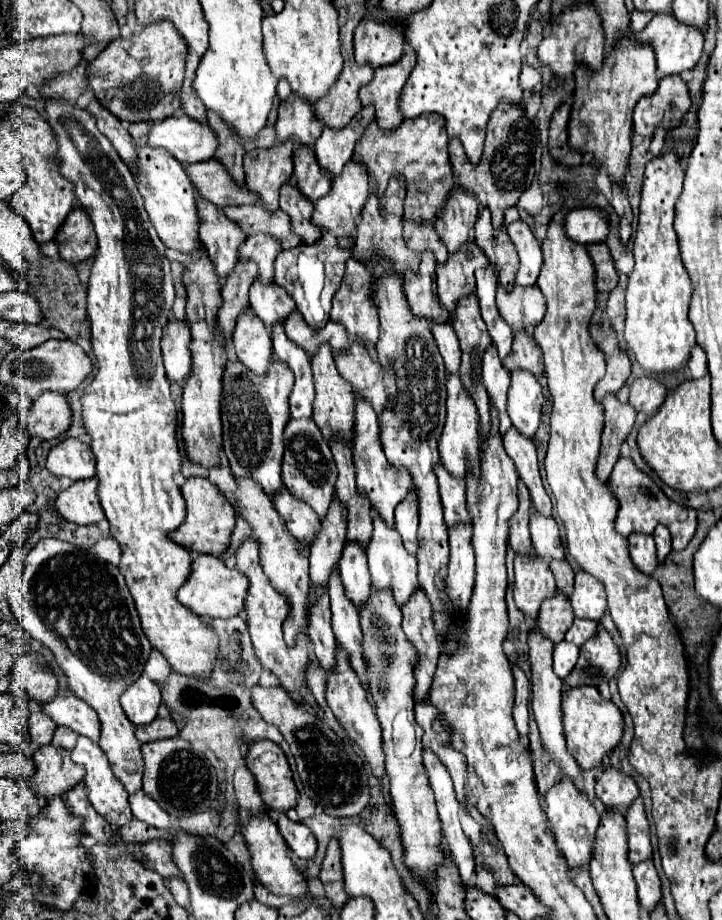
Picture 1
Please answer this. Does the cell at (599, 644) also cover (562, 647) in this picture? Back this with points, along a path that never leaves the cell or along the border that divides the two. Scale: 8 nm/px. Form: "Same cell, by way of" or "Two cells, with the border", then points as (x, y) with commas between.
Two cells, with the border (564, 681), (566, 681), (567, 676), (569, 676), (569, 674), (572, 672), (572, 669), (576, 666), (576, 661), (578, 661), (579, 659), (580, 647)

